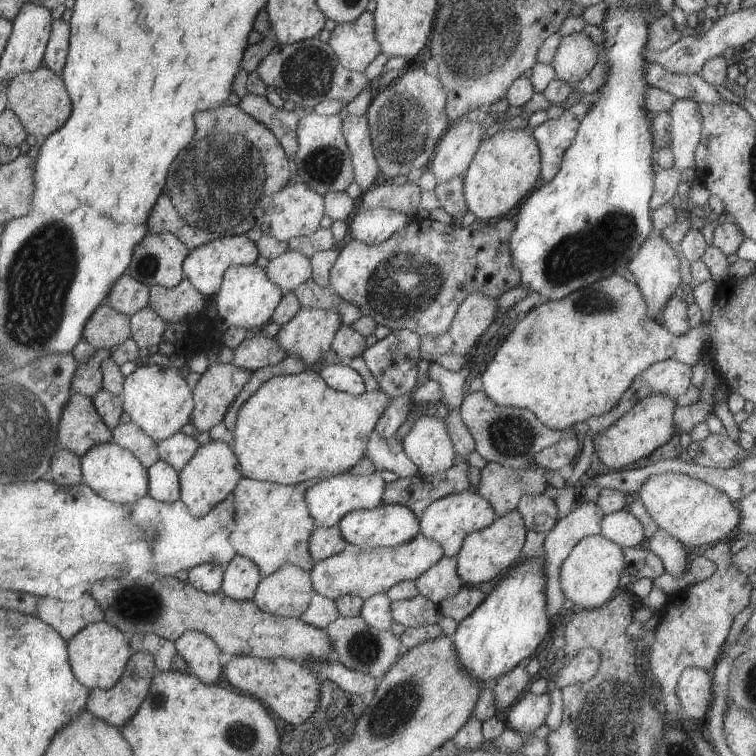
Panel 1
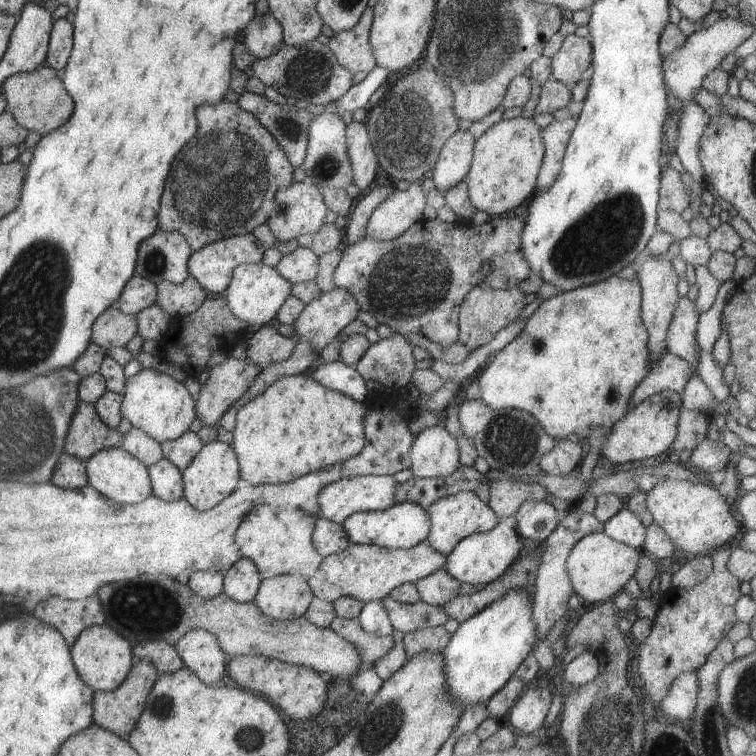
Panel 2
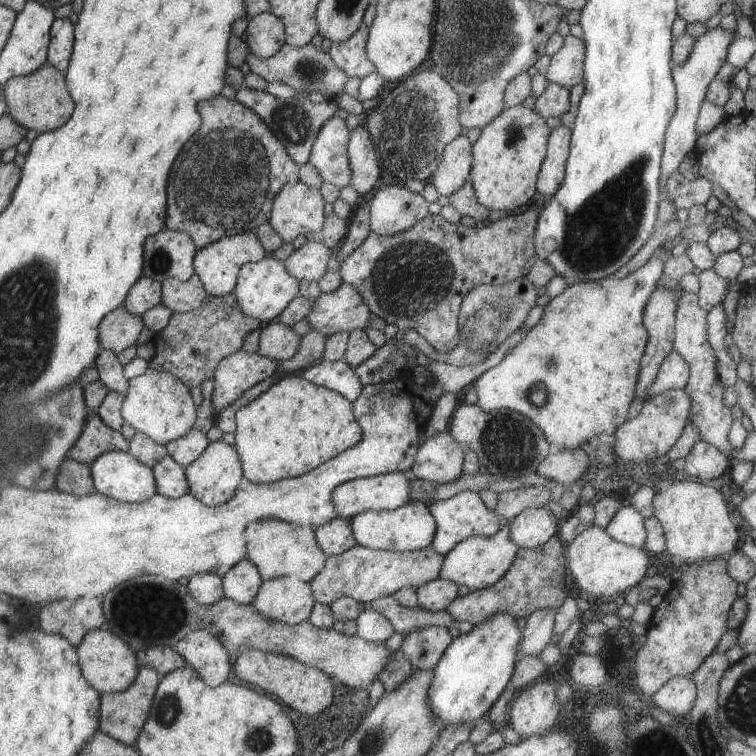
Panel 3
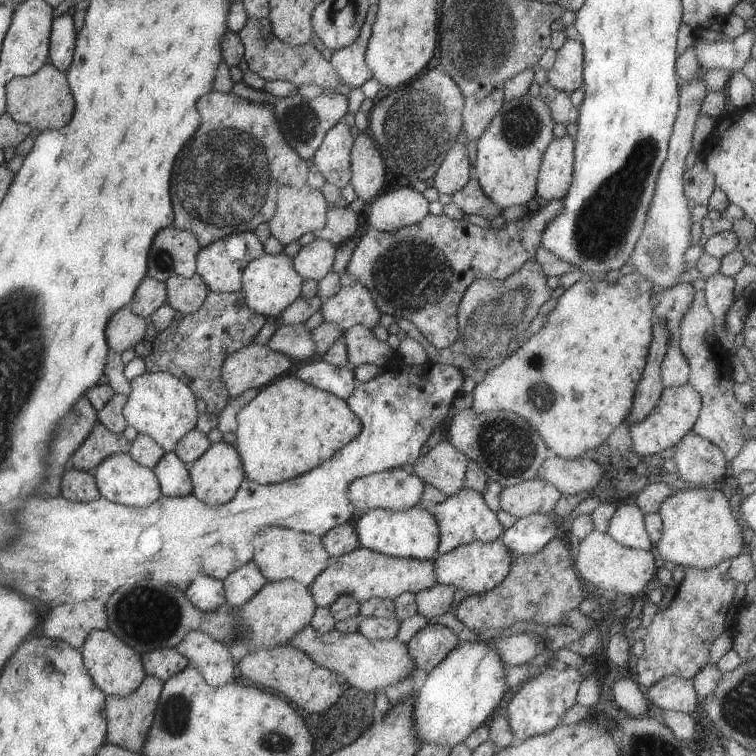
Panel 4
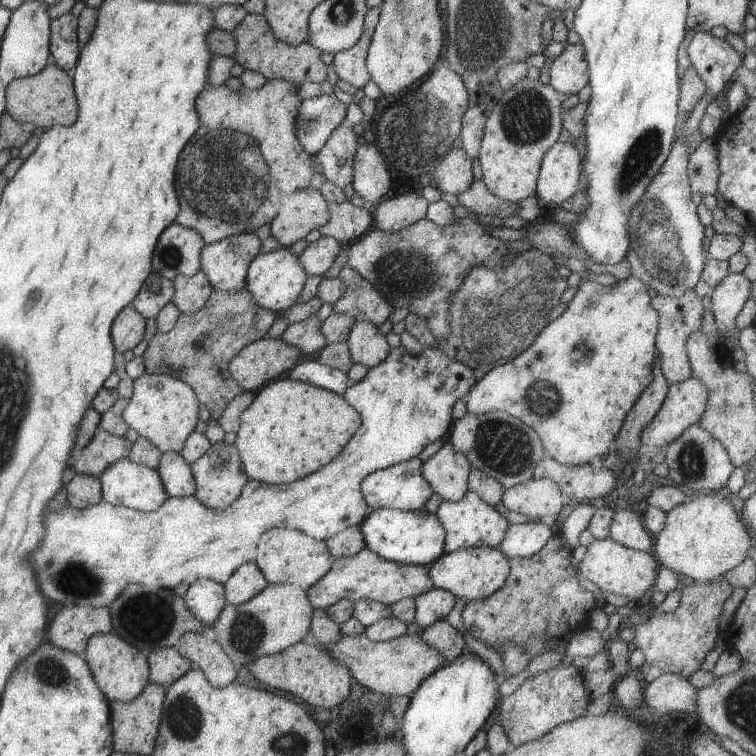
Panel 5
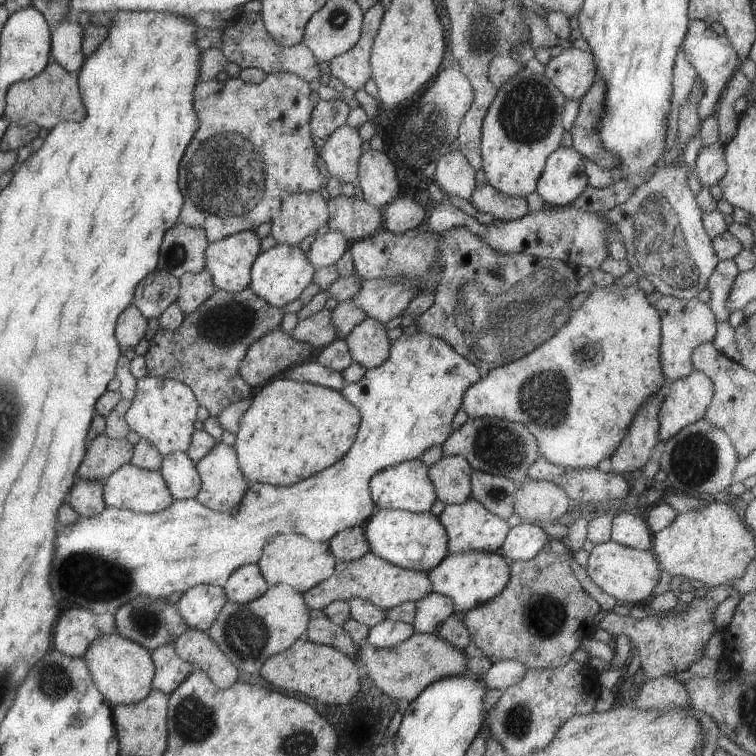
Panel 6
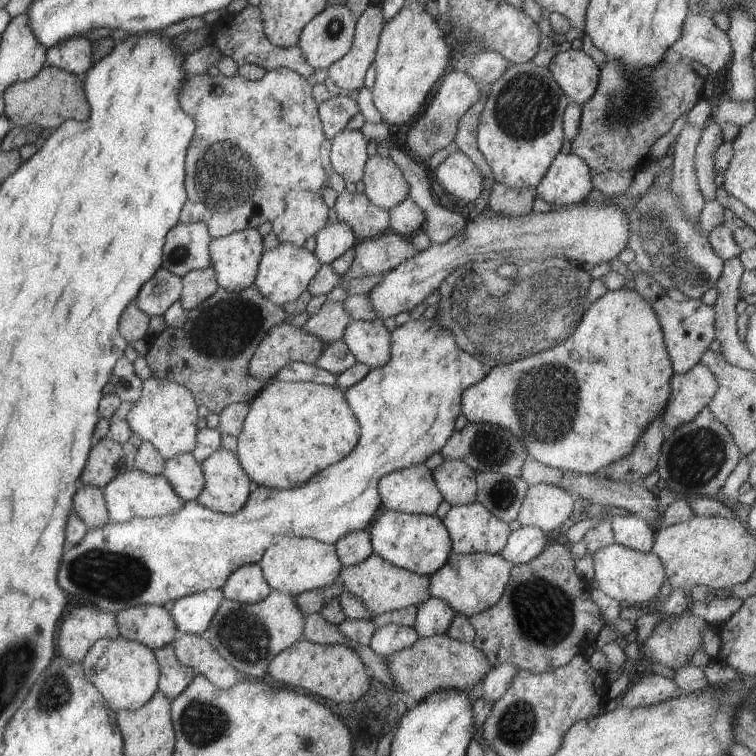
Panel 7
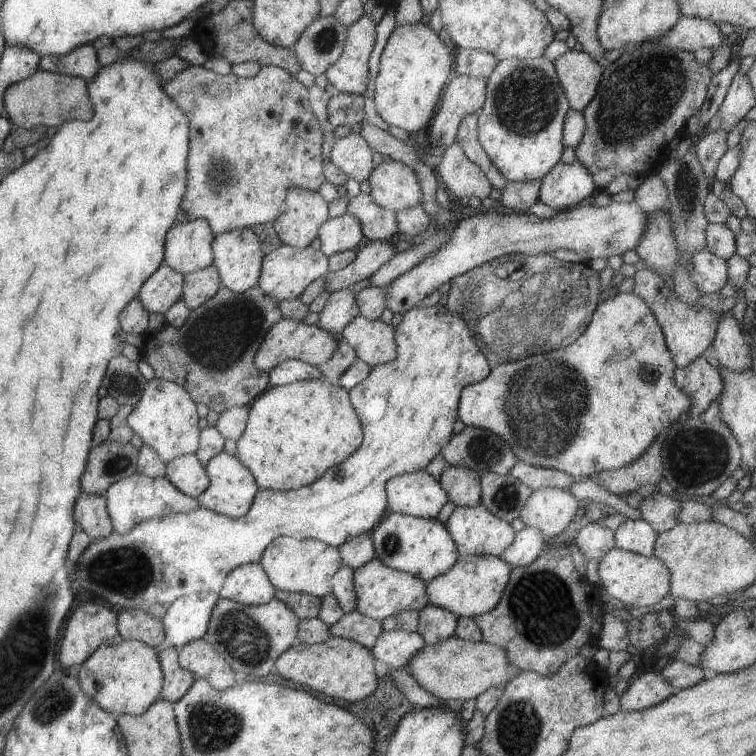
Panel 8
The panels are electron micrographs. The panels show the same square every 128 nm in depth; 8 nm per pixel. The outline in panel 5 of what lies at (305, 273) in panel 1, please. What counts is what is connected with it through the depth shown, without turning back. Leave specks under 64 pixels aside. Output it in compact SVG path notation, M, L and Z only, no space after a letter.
M320 237L307 243L297 258L307 275L321 277L334 263L342 247L333 237Z

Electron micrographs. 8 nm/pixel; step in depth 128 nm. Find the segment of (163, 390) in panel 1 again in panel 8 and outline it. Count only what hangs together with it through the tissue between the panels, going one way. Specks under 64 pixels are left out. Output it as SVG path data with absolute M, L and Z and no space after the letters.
M154 377L147 381L145 391L127 416L126 424L143 445L149 446L167 464L173 458L196 453L200 432L198 420L196 404L179 384Z

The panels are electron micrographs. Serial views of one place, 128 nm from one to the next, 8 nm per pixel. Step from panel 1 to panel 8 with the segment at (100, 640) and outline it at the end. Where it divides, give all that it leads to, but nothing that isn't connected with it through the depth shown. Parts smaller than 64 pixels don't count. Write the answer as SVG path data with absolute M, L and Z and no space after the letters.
M122 639L116 645L100 644L80 664L78 683L84 693L113 716L140 715L160 698L162 670L153 647Z

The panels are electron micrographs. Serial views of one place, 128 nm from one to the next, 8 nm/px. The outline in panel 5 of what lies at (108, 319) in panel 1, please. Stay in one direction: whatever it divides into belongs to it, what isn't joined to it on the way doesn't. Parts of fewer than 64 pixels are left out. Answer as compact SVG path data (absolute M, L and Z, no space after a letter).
M126 304L115 316L111 324L110 339L117 353L131 350L144 338L146 319L139 314L132 304Z

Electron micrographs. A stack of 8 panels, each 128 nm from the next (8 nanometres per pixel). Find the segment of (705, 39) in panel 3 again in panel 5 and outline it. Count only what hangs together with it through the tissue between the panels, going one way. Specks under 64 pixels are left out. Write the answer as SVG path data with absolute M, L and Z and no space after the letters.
M679 135L672 142L665 162L651 179L628 220L630 245L625 258L630 264L630 274L664 297L678 297L693 289L708 258L708 253L701 249L704 226L699 222L696 206L691 202L692 190L686 171L689 154L685 141L687 137Z

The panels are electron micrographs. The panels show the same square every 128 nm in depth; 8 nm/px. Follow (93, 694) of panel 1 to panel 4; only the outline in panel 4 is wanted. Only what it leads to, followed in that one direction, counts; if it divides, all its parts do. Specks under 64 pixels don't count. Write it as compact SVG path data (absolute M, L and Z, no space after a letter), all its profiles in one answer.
M145 675L141 684L128 695L105 698L106 742L139 753L142 742L154 717L154 710L162 689L162 682L156 676Z

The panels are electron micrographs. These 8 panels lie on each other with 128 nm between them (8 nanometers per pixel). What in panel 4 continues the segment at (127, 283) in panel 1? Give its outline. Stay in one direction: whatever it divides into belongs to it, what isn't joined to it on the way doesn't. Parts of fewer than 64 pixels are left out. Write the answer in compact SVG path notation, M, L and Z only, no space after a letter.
M145 276L136 286L127 306L133 311L133 314L142 316L147 320L148 316L165 302L166 288L164 281Z

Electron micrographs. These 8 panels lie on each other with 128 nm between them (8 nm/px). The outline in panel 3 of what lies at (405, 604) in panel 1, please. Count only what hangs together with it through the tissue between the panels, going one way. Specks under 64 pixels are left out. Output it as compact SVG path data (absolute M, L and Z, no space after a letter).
M392 595L379 597L367 604L367 608L382 614L402 635L424 629L425 627L447 627L453 620L446 610L430 611L420 608L401 606Z

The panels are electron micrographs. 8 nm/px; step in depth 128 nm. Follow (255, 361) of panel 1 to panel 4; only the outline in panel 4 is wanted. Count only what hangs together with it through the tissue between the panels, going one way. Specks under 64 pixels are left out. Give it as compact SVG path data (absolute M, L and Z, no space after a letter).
M279 325L266 345L273 351L288 356L291 362L301 362L311 354L310 331L298 325Z

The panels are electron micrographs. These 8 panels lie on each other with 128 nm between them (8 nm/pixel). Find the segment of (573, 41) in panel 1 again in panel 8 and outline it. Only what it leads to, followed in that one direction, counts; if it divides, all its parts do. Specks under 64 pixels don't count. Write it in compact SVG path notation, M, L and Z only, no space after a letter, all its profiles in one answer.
M573 49L555 58L553 65L569 108L582 112L595 96L603 70L587 52Z

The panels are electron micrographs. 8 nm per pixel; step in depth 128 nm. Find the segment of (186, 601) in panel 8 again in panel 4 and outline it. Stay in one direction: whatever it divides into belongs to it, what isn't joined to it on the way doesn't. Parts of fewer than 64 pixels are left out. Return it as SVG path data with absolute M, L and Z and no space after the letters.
M199 576L187 586L185 594L191 604L202 611L212 611L225 605L222 582L215 578Z

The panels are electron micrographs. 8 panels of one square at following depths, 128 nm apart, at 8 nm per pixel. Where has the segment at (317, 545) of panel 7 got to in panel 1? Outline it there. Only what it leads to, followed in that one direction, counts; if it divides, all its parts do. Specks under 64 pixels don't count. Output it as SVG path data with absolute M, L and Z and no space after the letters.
M241 476L231 492L234 499L234 529L229 535L229 544L237 555L244 556L257 566L261 576L269 576L281 566L295 565L310 571L316 563L307 543L314 529L304 501L307 483L276 485Z

